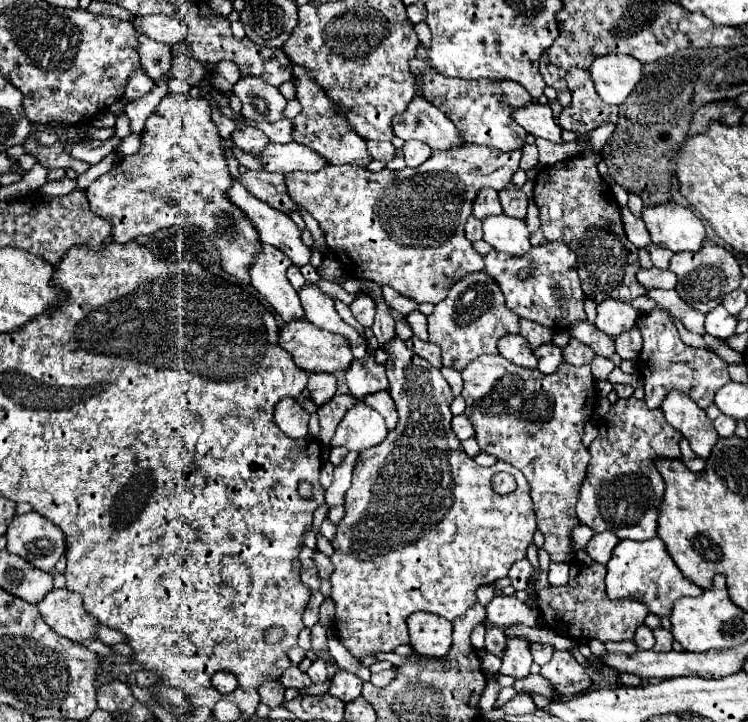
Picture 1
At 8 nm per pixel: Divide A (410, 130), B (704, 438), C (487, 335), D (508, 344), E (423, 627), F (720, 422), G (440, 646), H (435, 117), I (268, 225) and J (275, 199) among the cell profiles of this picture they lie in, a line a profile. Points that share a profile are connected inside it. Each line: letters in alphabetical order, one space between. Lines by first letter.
A H
B
C
D
E G
F
I
J

